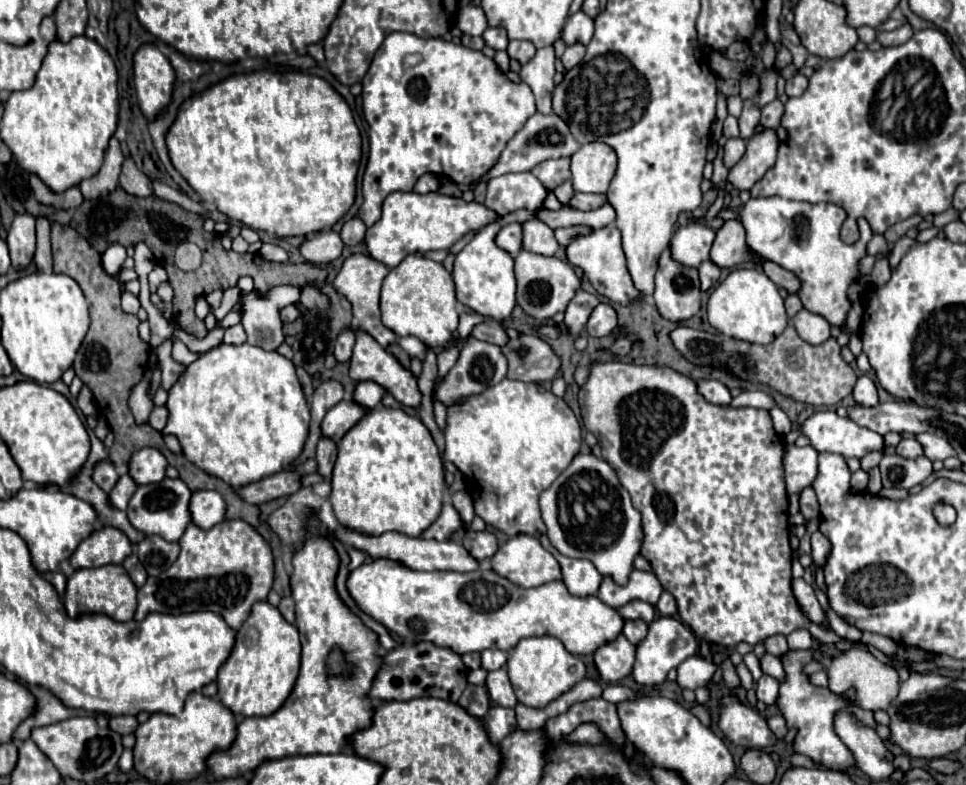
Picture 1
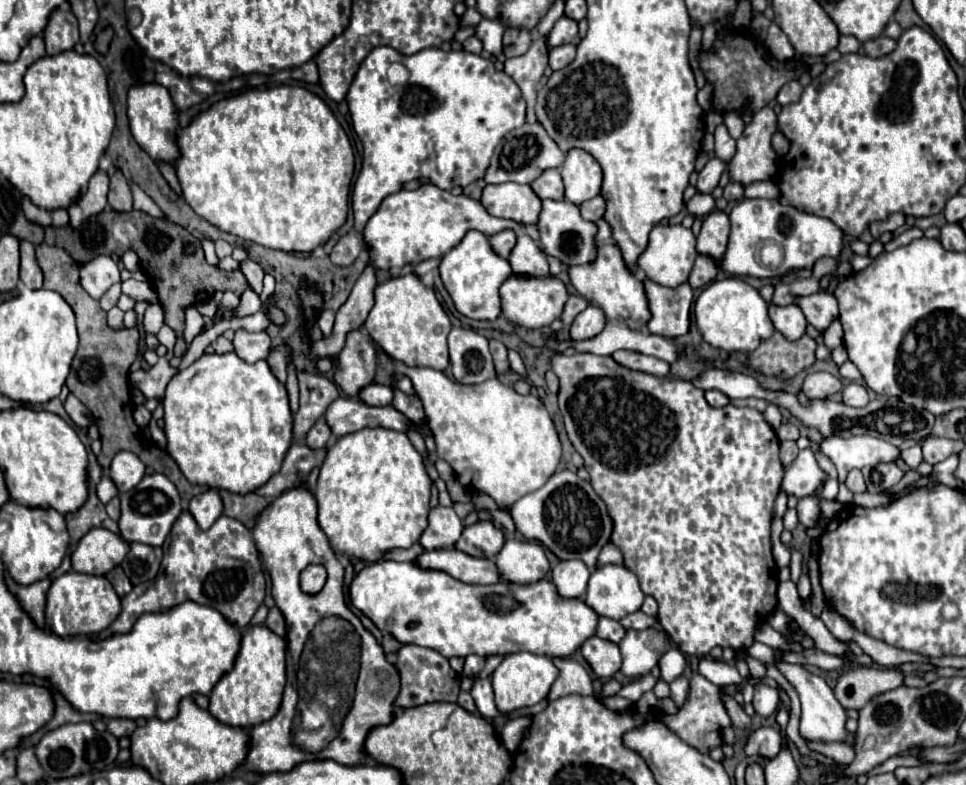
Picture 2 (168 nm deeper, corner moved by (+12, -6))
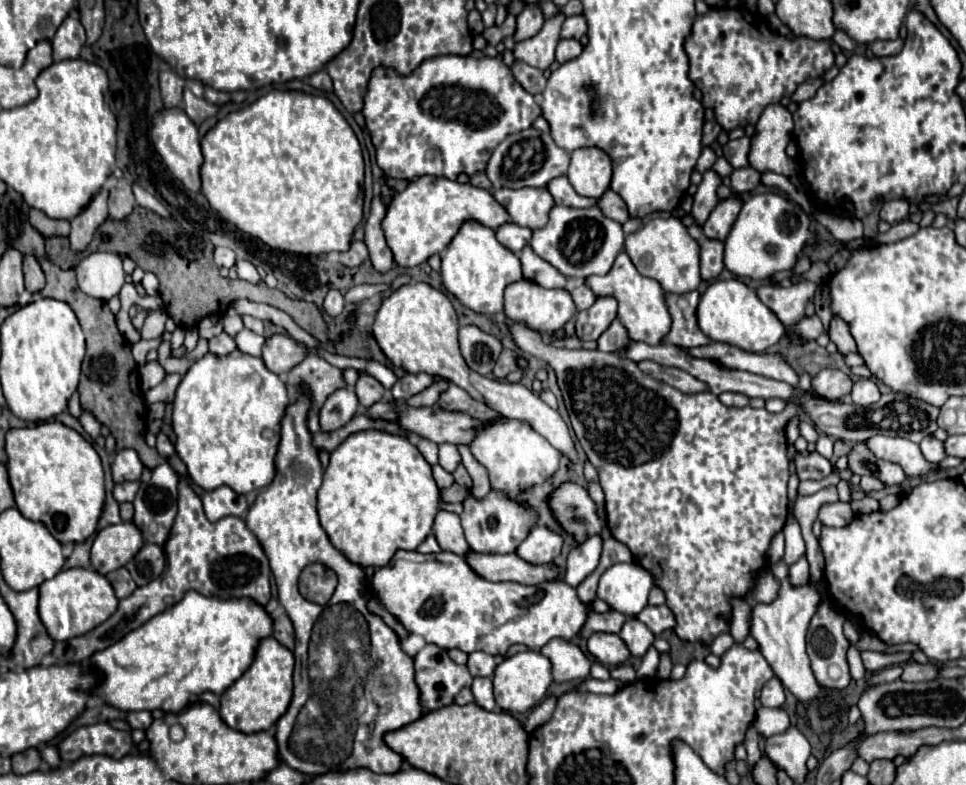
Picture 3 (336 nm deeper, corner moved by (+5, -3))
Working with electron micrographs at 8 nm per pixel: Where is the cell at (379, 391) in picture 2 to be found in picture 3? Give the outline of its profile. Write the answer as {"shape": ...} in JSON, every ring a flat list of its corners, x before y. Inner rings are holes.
{"shape":[[404,374,392,388,392,396,398,402,406,402,410,396,422,392,424,388,428,388,432,384,432,376,430,374]]}

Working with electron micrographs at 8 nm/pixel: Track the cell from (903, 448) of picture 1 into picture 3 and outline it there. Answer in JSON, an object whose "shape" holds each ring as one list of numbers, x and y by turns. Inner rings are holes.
{"shape":[[928,436,920,442,920,450,922,450,922,456,932,462,932,464,938,464,940,460,946,458,946,452,944,452,944,444,940,440,936,440,934,436]]}

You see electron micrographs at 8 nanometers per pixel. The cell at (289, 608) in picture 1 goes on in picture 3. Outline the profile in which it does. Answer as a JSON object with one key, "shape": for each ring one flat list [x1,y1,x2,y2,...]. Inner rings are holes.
{"shape":[[280,614,272,618,272,636,286,648,294,650,294,628,288,614]]}

